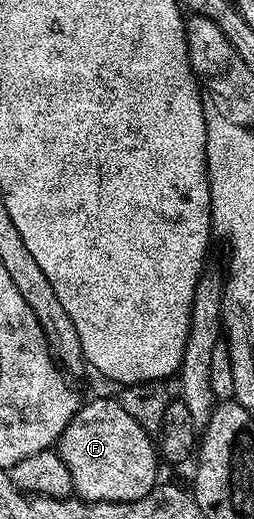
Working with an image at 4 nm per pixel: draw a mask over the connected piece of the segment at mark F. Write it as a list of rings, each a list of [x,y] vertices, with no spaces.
[[[115,398],[87,400],[60,434],[58,450],[70,469],[73,492],[86,503],[138,501],[158,486],[157,444]]]

